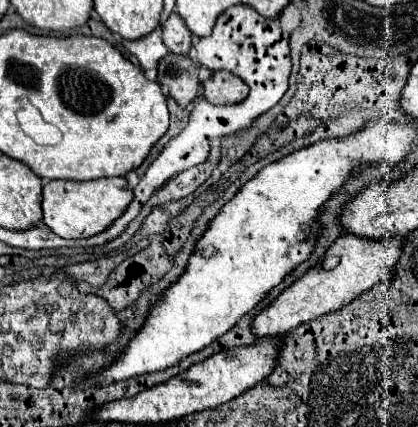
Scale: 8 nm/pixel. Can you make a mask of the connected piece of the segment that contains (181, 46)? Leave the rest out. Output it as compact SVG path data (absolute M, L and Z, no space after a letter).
M172 13L162 23L162 39L164 39L164 45L168 47L170 53L186 55L192 47L192 33L184 25L184 19L178 13Z

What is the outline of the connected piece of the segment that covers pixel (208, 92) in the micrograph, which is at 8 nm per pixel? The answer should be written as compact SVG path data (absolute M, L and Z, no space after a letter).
M228 71L212 73L212 77L202 83L202 87L206 101L212 105L234 105L248 97L248 85Z

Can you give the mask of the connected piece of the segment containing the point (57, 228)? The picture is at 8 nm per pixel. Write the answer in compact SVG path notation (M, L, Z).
M124 177L94 181L48 181L44 185L44 223L64 239L82 239L102 233L132 203L132 187Z

